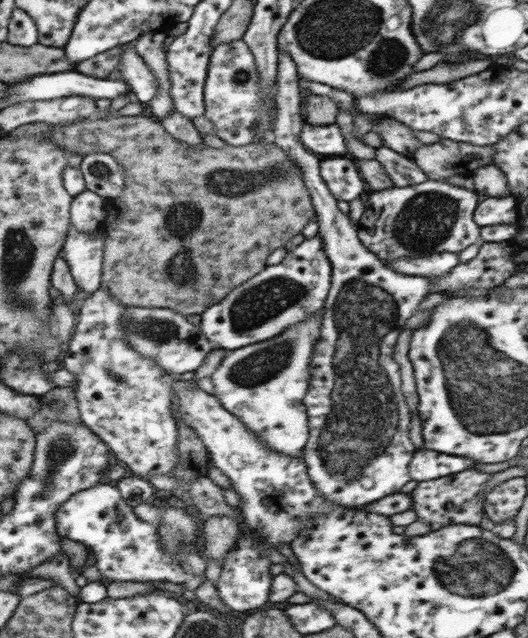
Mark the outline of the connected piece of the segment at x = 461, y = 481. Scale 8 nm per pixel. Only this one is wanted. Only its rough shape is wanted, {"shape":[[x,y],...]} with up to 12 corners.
{"shape":[[473,468],[418,482],[411,510],[430,531],[479,525],[482,487]]}

